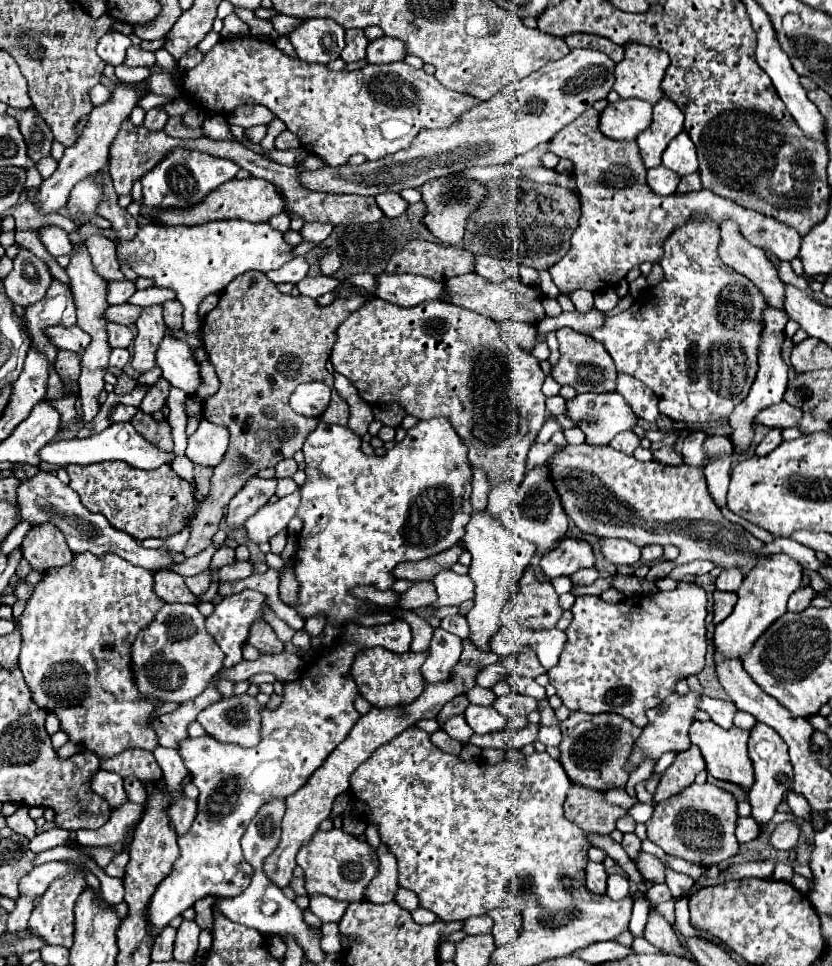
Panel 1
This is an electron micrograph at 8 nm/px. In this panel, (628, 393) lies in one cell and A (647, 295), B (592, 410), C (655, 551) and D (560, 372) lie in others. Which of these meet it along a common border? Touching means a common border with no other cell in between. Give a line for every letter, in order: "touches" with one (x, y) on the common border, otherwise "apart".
A: touches (644, 385)
B: touches (627, 403)
C: apart
D: touches (615, 381)

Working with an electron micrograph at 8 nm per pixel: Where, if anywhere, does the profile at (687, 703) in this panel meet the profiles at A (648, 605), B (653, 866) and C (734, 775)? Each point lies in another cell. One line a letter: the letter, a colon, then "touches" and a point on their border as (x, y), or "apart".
A: touches (655, 707)
B: apart
C: touches (688, 733)

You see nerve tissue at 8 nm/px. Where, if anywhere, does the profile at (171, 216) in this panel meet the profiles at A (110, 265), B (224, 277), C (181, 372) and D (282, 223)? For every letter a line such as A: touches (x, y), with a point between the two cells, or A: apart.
A: apart
B: touches (211, 221)
C: apart
D: touches (275, 215)

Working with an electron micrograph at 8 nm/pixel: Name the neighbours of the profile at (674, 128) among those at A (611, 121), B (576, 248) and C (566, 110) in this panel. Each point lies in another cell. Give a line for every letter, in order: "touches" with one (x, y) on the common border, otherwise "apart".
A: touches (649, 123)
B: touches (640, 155)
C: apart

